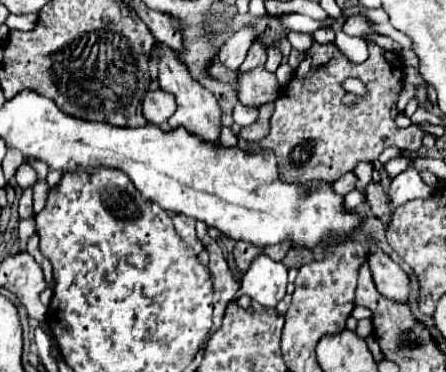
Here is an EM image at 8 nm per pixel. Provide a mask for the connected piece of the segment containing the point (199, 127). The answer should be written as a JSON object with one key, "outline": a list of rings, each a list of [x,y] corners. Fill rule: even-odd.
{"outline":[[[159,47],[157,51],[153,51],[159,55],[159,85],[163,91],[173,93],[177,99],[177,111],[173,113],[173,117],[169,119],[171,129],[177,127],[185,127],[189,133],[197,135],[199,139],[219,145],[219,133],[221,133],[221,107],[217,103],[217,99],[203,87],[199,85],[199,81],[195,81],[187,67],[179,61],[177,53],[171,49],[163,49]]]}

